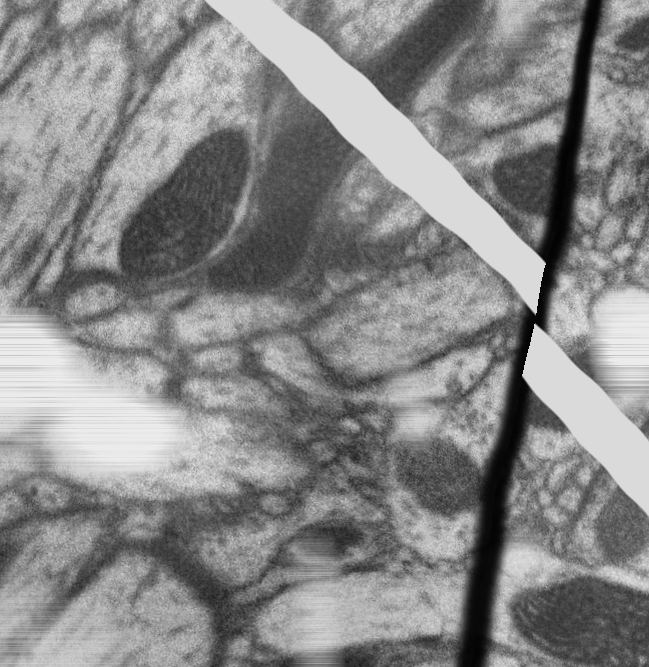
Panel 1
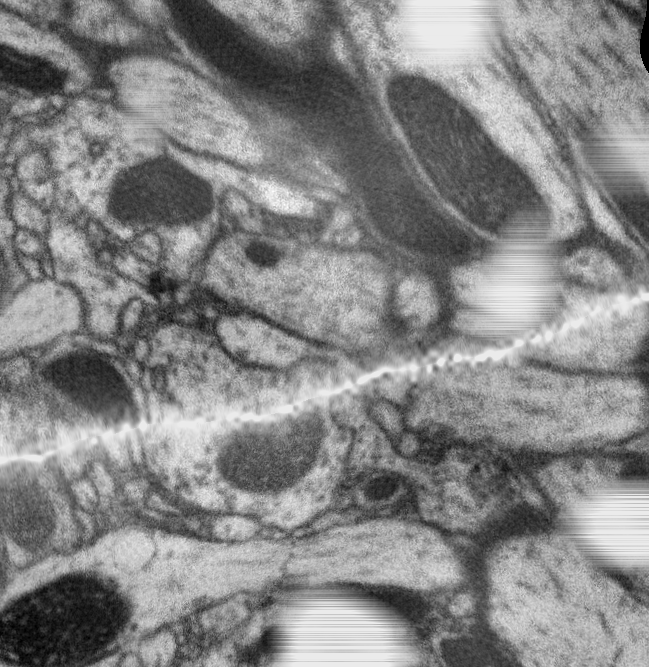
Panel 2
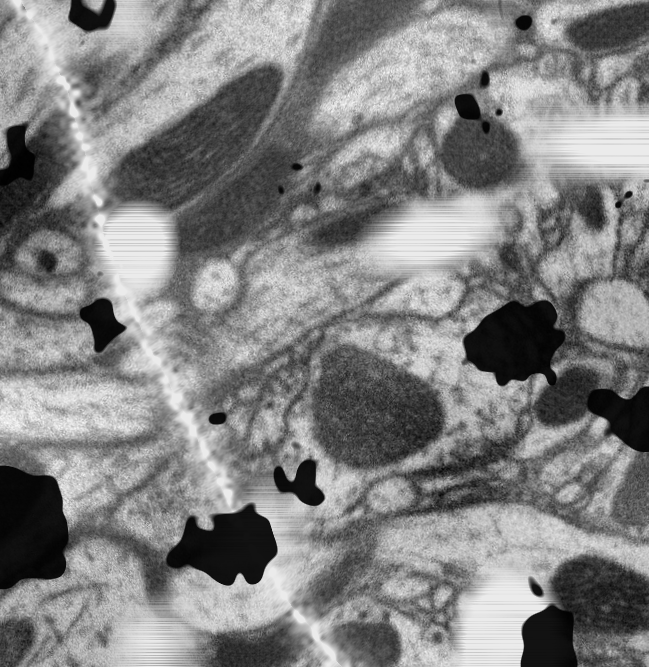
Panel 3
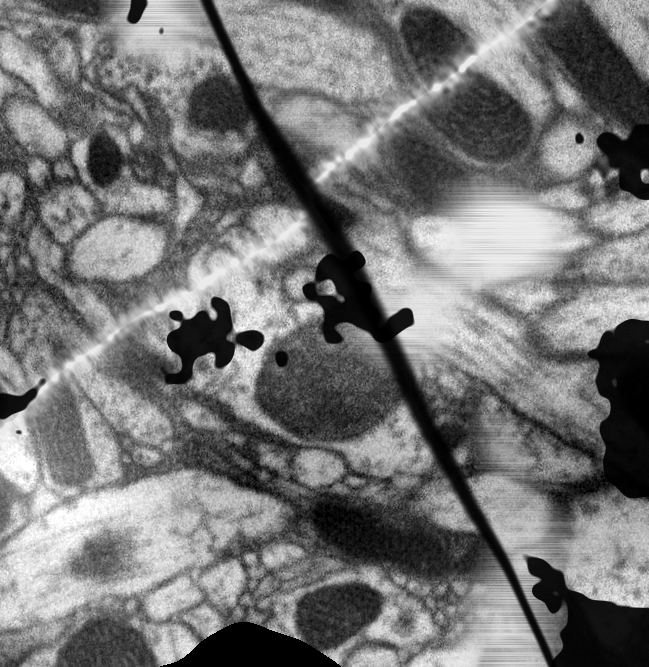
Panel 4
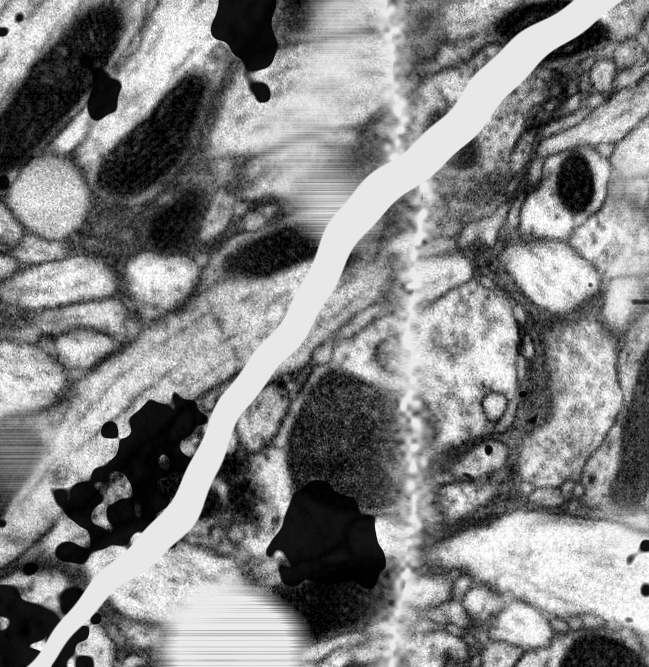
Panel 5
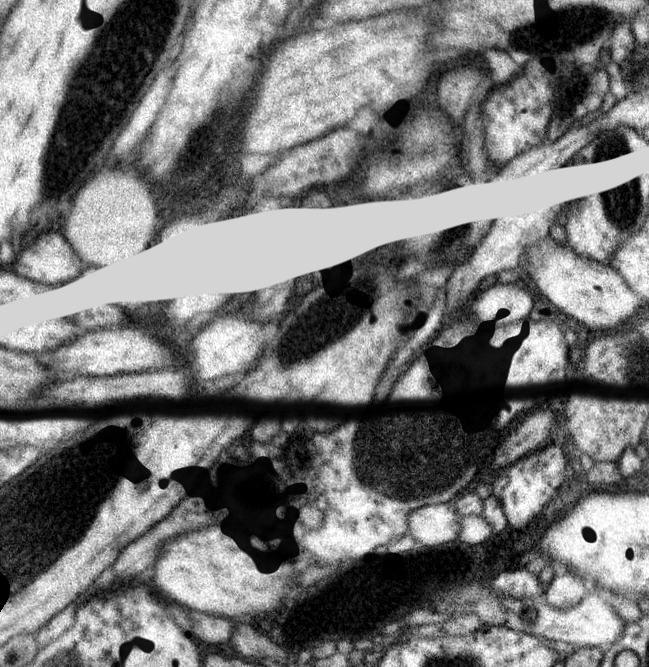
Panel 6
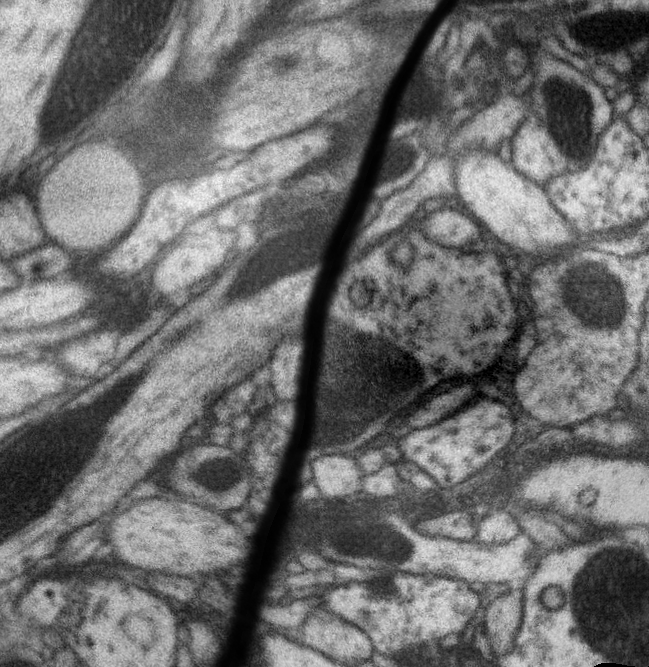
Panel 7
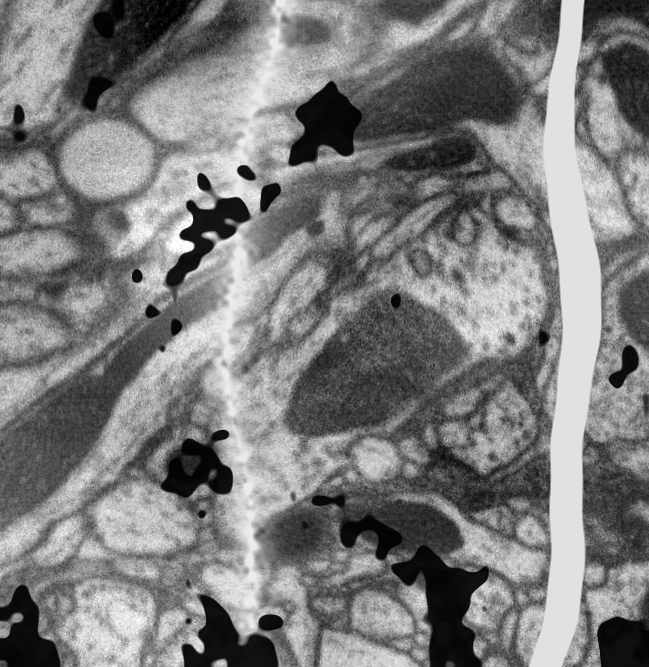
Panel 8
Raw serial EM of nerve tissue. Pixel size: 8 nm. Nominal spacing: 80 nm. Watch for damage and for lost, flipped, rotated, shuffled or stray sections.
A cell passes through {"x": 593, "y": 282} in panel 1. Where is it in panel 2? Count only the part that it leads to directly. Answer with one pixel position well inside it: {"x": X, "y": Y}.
{"x": 75, "y": 258}

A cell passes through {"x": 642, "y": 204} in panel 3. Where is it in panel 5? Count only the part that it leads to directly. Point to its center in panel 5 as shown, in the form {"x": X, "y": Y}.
{"x": 648, "y": 146}

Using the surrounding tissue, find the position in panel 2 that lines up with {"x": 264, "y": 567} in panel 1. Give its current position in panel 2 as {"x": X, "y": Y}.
{"x": 420, "y": 507}

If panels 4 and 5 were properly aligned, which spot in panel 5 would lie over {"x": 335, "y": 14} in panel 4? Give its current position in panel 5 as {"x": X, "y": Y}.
{"x": 280, "y": 58}

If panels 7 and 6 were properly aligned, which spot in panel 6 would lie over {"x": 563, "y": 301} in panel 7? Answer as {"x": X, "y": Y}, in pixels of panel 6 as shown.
{"x": 609, "y": 369}

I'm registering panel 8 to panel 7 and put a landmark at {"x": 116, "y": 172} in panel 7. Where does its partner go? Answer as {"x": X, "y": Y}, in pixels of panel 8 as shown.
{"x": 132, "y": 143}

